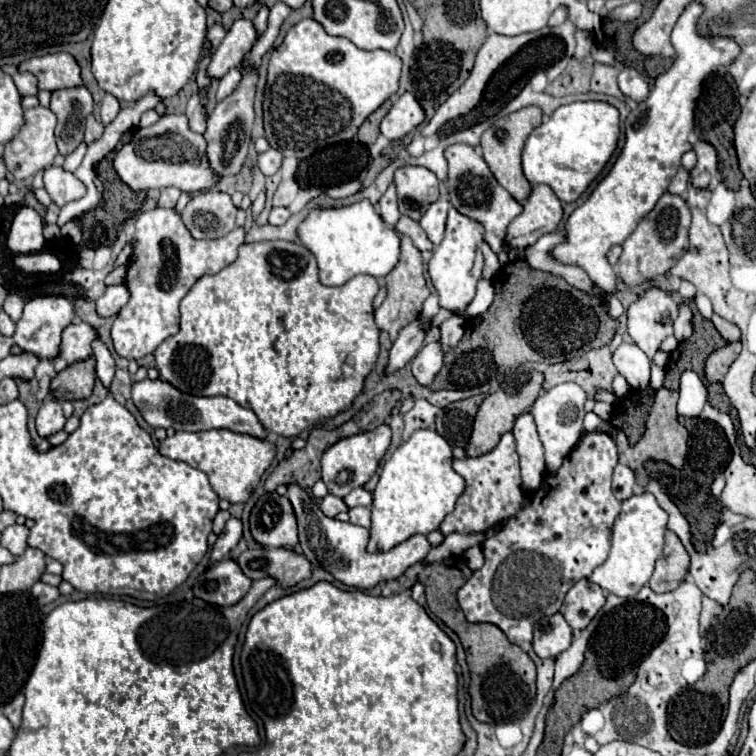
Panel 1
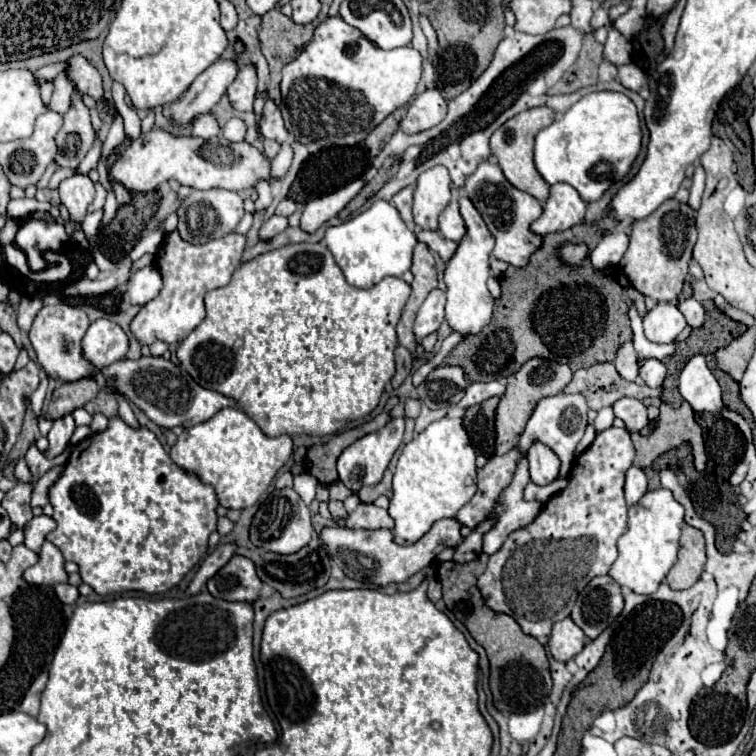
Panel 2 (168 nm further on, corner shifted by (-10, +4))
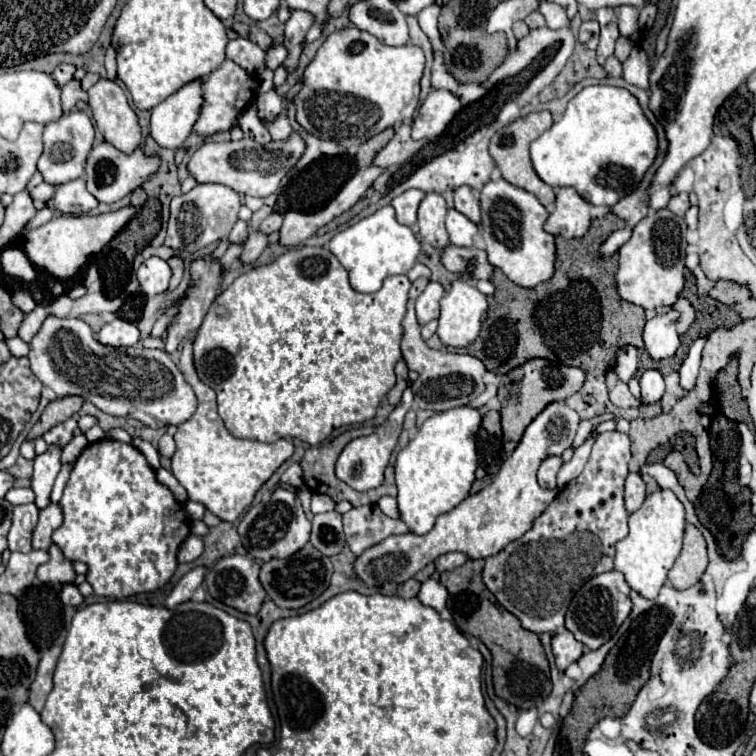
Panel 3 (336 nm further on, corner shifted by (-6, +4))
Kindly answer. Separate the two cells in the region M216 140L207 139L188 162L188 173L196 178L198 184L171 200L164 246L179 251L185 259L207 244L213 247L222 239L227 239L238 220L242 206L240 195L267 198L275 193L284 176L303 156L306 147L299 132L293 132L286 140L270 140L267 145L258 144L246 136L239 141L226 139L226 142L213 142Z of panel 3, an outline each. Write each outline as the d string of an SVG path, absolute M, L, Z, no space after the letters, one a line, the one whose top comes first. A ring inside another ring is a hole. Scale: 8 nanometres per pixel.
M293 132L286 140L270 140L267 145L258 144L246 136L239 141L226 139L226 142L213 142L216 140L207 139L193 153L188 162L188 173L198 183L219 183L235 190L239 195L248 194L259 198L267 198L276 192L279 183L295 167L306 147L299 132Z
M198 183L189 192L175 196L170 204L170 218L165 238L165 245L179 251L183 258L195 254L203 246L218 244L227 239L231 229L238 220L238 212L242 206L239 193L219 183Z

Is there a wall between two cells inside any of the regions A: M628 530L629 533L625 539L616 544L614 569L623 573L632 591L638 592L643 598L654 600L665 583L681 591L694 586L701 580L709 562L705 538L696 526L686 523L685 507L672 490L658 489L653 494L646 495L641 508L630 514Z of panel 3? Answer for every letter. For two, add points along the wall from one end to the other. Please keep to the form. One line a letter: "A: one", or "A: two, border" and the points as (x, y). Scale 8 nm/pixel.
A: two, border (686, 523), (681, 548), (668, 570), (667, 582)

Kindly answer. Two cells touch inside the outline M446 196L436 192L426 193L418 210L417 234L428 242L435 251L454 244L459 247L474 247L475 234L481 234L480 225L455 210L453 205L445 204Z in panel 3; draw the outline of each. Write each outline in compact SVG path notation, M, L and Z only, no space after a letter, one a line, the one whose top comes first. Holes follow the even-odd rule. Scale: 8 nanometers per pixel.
M426 193L418 208L417 234L422 241L435 248L435 251L443 251L450 244L446 229L446 215L450 204L445 204L443 199L446 199L445 195Z
M453 205L449 206L446 215L446 229L450 244L459 247L474 247L476 245L476 242L473 242L475 234L477 234L477 238L481 234L480 225L455 210Z

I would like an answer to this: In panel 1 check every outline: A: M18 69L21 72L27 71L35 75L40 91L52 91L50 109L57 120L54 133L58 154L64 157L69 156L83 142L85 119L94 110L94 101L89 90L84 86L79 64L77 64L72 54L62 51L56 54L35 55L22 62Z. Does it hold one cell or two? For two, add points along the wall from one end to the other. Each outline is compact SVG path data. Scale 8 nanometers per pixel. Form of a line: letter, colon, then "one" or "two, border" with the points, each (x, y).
A: two, border (83, 85), (54, 89), (52, 91)

